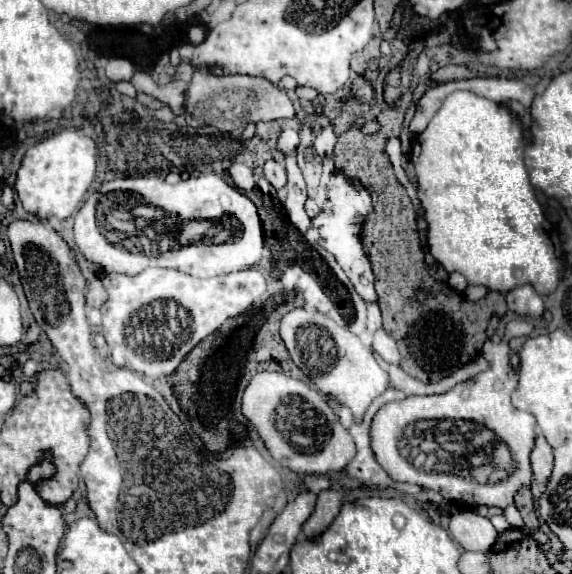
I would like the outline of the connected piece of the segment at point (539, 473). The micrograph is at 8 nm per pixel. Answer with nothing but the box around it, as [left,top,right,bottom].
[530,432,554,484]

